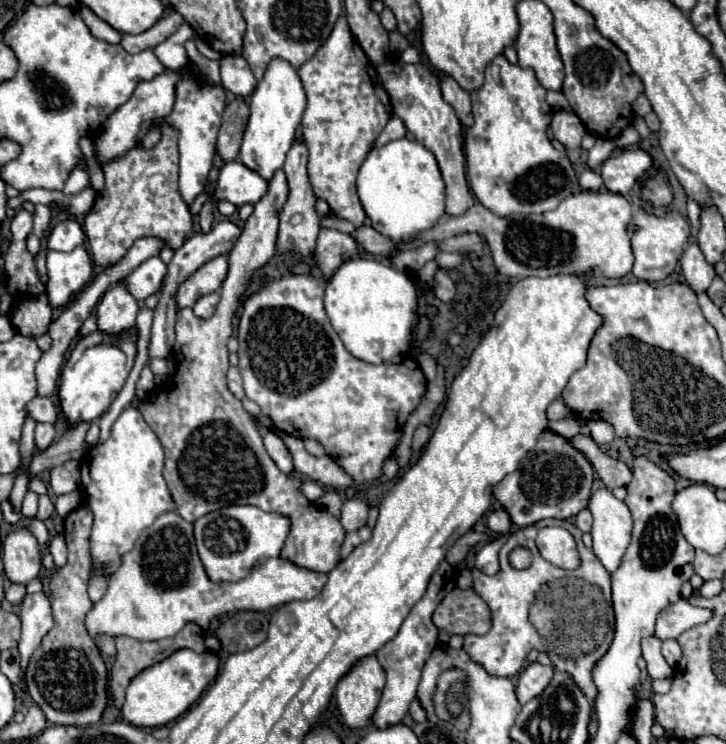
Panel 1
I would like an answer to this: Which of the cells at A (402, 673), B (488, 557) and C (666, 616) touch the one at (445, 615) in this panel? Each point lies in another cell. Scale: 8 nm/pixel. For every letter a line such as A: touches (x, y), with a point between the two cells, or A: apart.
A: touches (437, 606)
B: apart
C: apart

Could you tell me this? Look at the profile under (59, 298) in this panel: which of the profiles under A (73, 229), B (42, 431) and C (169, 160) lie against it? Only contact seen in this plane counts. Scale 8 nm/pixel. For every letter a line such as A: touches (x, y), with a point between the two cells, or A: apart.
A: touches (67, 251)
B: apart
C: touches (90, 254)

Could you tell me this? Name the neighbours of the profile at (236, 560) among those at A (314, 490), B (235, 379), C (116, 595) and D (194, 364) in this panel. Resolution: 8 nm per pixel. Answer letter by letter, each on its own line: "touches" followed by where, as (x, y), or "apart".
A: apart
B: apart
C: touches (205, 570)
D: touches (257, 507)

